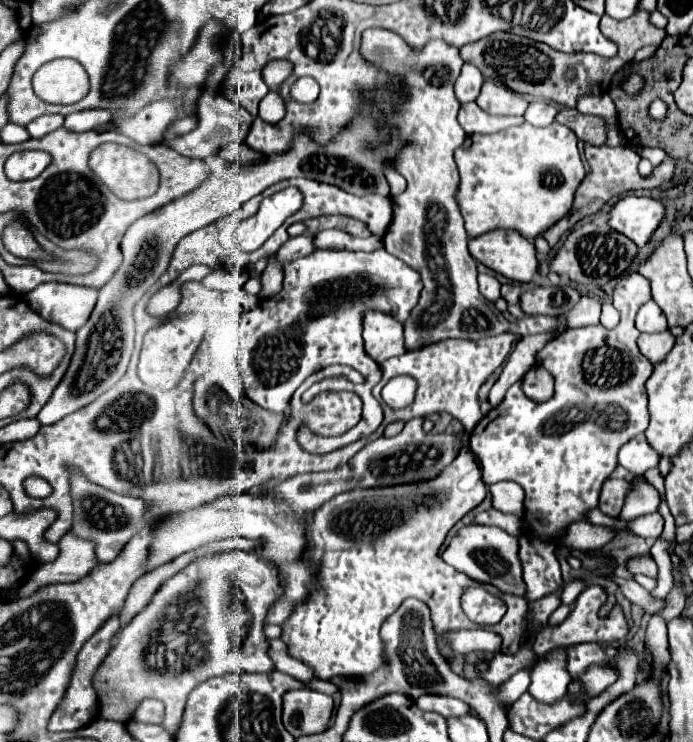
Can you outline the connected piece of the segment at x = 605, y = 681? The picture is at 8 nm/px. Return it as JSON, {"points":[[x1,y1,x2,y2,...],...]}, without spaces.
{"points":[[590,668,588,672,584,672,584,676,578,676,578,680,584,684,586,688,586,698,596,696,600,692,604,692,610,684,614,684,618,678,614,668]]}

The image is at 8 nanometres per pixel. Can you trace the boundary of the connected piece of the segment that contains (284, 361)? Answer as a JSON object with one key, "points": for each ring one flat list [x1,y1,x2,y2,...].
{"points":[[314,250,310,256,304,256,300,260,292,260,288,264,284,264,284,288,278,296,274,298,268,298,268,300,262,300,254,310,242,314,240,318,240,326,238,326,238,332,236,332,236,342,234,342,234,360,238,360,238,366,240,366,240,374,242,374,242,380,244,380,244,386,246,386,246,396,256,402,258,406,262,406,264,410,270,410,270,412,286,412,288,410,288,404,290,404,290,398,292,394,296,392,296,388,314,372,326,368,326,366,332,366,332,364,344,364,344,366,350,366,354,370,358,370,362,376,364,376,364,384,368,384,370,388,376,386,382,378,382,372,380,372,380,366,364,352,364,344,362,344,362,338,360,338,360,312,366,312,368,308,380,308,380,312,392,312,392,316,396,316,400,322,404,322,408,318,408,312,416,306,416,300,420,298,420,274,418,272,412,272,412,268,408,268,402,260,396,260,396,256,390,256,386,250,374,250,374,252,350,252,350,250]]}

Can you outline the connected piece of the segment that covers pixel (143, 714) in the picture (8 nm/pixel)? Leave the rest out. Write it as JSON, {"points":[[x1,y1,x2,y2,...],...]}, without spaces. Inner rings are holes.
{"points":[[144,700,144,704,140,704,140,708,135,711,134,718,142,724,160,724,164,718,164,709,164,704,158,700]]}

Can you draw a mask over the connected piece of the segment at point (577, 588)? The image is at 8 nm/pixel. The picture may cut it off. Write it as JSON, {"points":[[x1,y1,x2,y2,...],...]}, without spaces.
{"points":[[570,582,570,584,566,584,564,586,564,590,562,590,562,594,560,594,560,602,562,604,574,604,574,600,576,600,576,596,580,594,584,590,584,584,582,582]]}

